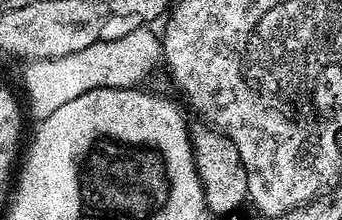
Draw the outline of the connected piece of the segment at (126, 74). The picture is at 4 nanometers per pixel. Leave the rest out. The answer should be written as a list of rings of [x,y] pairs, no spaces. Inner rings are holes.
[[[145,25],[134,26],[133,31],[118,40],[97,40],[79,52],[54,59],[34,59],[26,62],[25,91],[29,94],[27,107],[33,110],[34,120],[46,119],[55,109],[67,105],[67,101],[75,101],[75,97],[83,97],[83,93],[91,93],[91,89],[104,87],[136,88],[145,79],[145,74],[156,63],[163,59],[163,43],[153,31]]]

